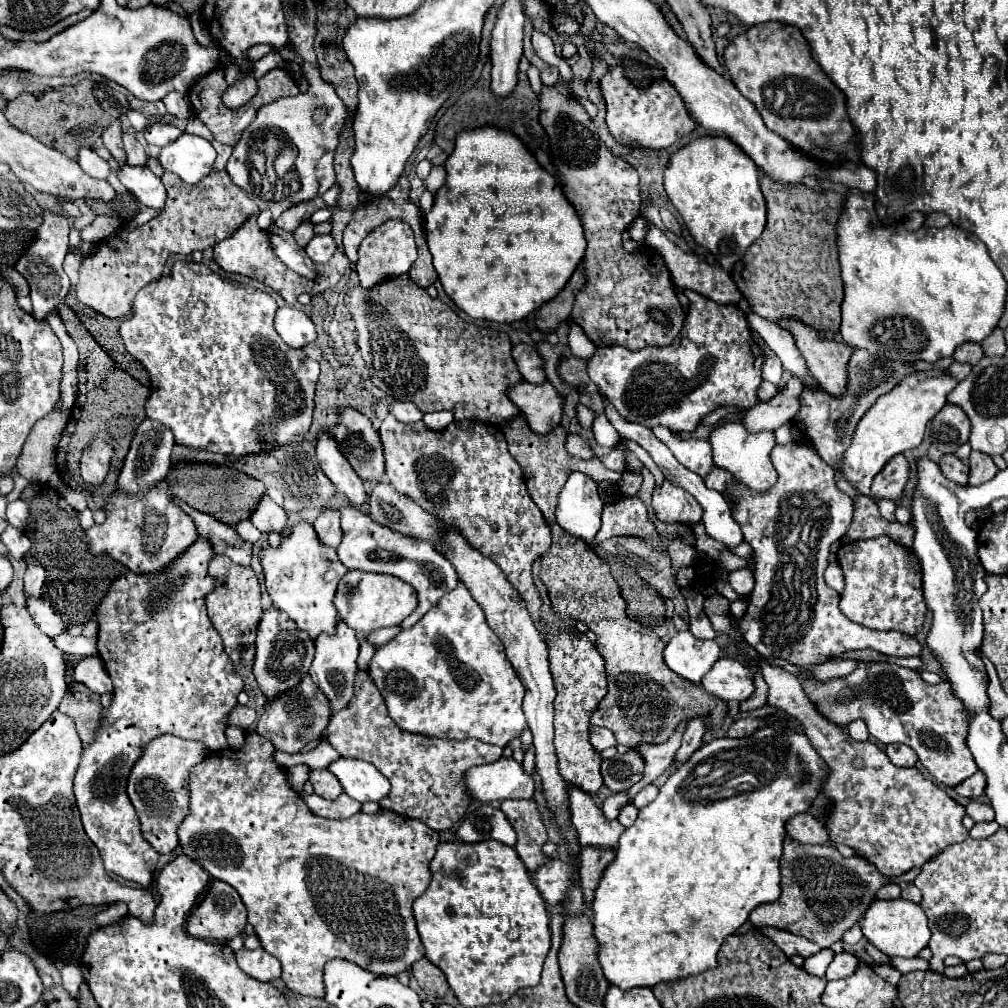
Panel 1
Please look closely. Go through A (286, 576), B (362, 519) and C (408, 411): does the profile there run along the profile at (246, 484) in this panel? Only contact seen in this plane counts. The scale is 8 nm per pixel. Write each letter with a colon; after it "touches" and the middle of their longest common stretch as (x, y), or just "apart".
A: apart
B: apart
C: apart

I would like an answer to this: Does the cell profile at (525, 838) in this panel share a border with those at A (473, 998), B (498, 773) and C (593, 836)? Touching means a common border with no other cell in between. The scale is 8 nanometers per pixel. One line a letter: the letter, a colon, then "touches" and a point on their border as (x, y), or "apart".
A: touches (521, 860)
B: touches (517, 799)
C: apart

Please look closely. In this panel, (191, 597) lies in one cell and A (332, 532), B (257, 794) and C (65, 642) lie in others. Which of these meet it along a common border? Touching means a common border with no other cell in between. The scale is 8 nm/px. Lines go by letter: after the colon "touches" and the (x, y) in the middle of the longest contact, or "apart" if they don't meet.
A: apart
B: touches (219, 751)
C: touches (97, 644)

